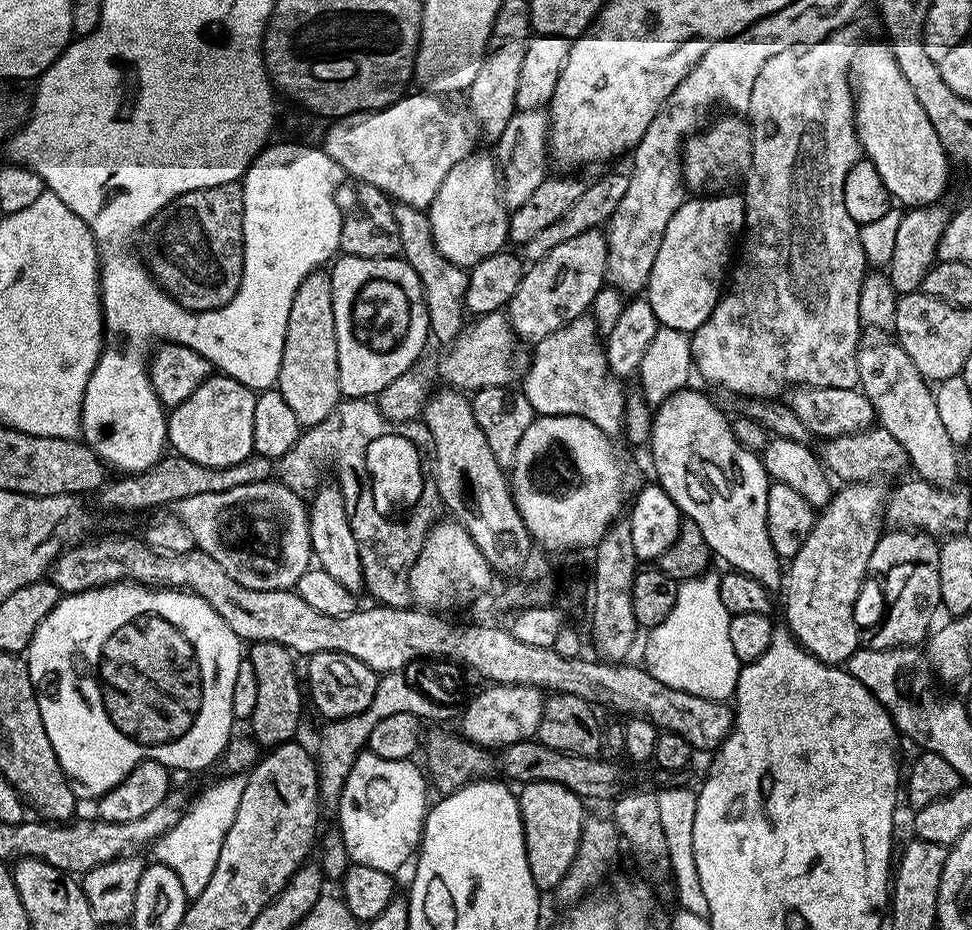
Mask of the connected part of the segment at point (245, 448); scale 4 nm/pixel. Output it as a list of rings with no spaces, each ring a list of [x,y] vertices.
[[[213,374],[186,398],[177,408],[167,413],[168,444],[171,451],[177,456],[190,458],[190,462],[202,462],[202,466],[221,468],[222,466],[234,466],[234,462],[242,462],[247,456],[253,455],[254,449],[254,406],[257,393],[248,388],[242,382],[223,374]]]

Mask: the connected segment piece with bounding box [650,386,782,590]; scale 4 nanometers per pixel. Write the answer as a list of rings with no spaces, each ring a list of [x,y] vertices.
[[[687,386],[673,393],[655,409],[650,441],[652,468],[657,476],[655,479],[666,490],[666,494],[670,494],[681,514],[698,522],[698,530],[702,530],[702,538],[706,538],[708,551],[713,557],[721,556],[728,563],[729,569],[745,572],[763,588],[779,589],[782,584],[782,560],[770,542],[766,526],[766,498],[770,477],[764,468],[763,459],[739,444],[732,432],[729,417],[724,417],[716,409],[716,404],[710,397],[695,392],[693,388]]]

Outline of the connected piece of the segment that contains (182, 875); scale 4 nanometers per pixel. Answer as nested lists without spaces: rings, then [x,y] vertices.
[[[240,774],[225,777],[225,780],[216,780],[209,788],[202,789],[200,797],[193,799],[185,808],[179,822],[154,845],[155,859],[178,874],[178,882],[182,882],[182,890],[189,898],[206,890],[206,882],[210,882],[210,874],[214,874],[214,866],[218,866],[218,854],[222,850],[226,830],[230,830],[234,814],[238,814],[238,802],[242,802],[245,777]]]

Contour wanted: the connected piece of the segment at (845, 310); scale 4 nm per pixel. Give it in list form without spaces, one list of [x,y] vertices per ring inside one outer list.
[[[841,30],[832,33],[827,40],[820,40],[817,44],[809,44],[799,50],[783,52],[770,58],[770,62],[766,62],[766,66],[758,70],[758,79],[754,81],[754,90],[750,93],[750,106],[746,116],[752,130],[752,167],[748,170],[746,183],[743,185],[745,188],[742,188],[744,198],[742,243],[738,248],[738,259],[731,265],[726,287],[714,306],[710,318],[706,318],[706,322],[702,322],[702,326],[698,326],[698,330],[690,336],[695,371],[699,374],[701,372],[710,383],[733,392],[736,398],[776,398],[781,395],[779,392],[783,388],[791,389],[793,386],[856,388],[860,382],[856,361],[856,350],[862,339],[858,298],[866,275],[866,261],[860,241],[860,225],[854,222],[854,218],[850,218],[850,210],[846,210],[844,201],[846,174],[862,156],[860,139],[856,137],[854,85],[850,79],[852,59],[856,56],[858,47],[855,40],[856,36],[852,30]]]

